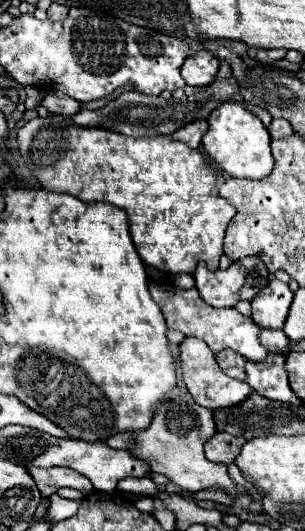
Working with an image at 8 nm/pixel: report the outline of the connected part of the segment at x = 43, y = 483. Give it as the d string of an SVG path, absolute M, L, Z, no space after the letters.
M31 466L27 470L33 476L39 492L45 498L55 494L63 486L77 488L83 494L91 494L93 492L93 486L89 484L89 480L83 474L79 474L79 472L71 470L71 468L35 468L35 466Z

